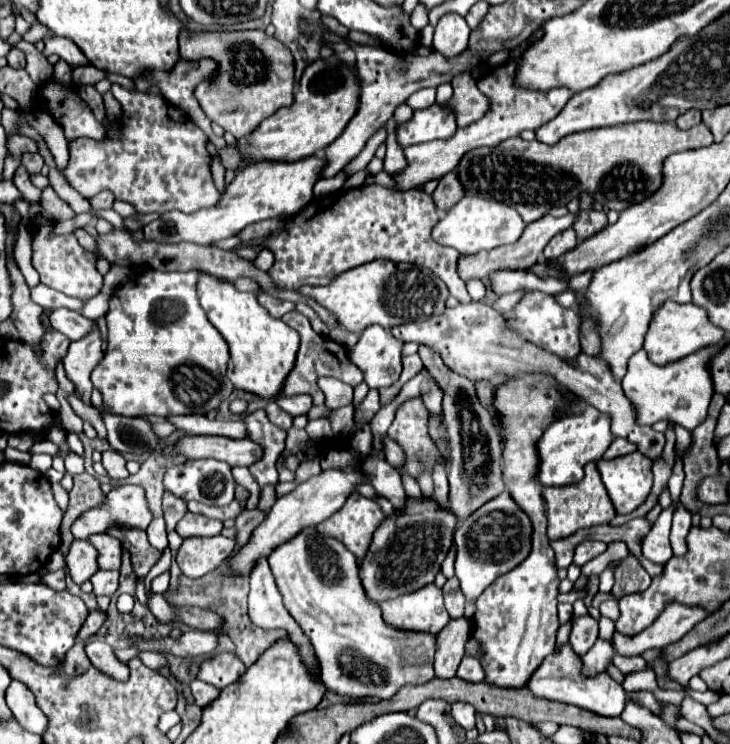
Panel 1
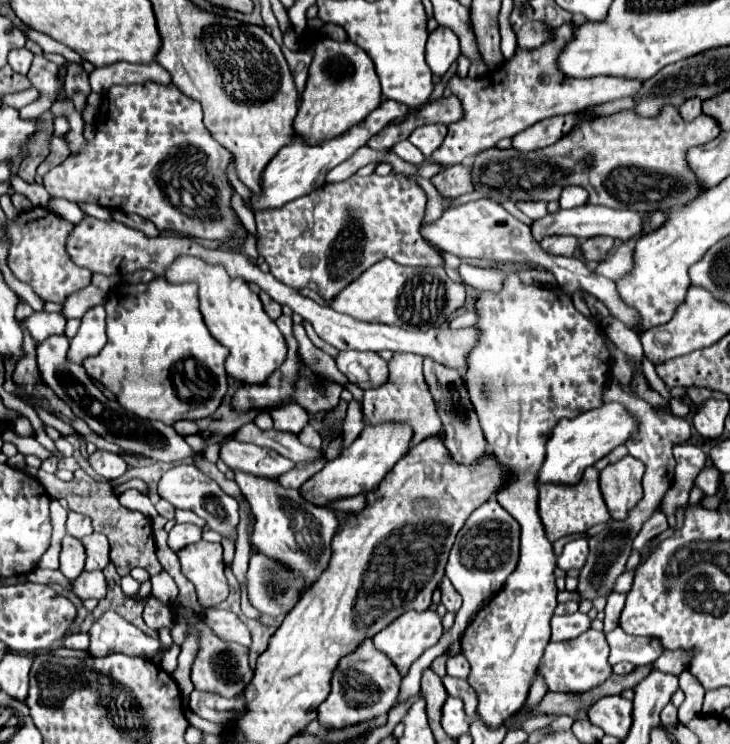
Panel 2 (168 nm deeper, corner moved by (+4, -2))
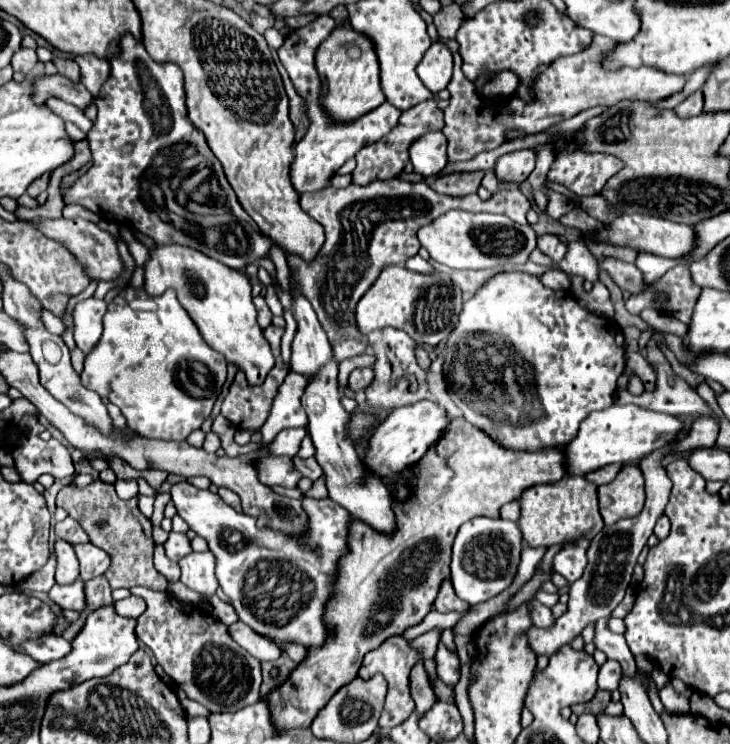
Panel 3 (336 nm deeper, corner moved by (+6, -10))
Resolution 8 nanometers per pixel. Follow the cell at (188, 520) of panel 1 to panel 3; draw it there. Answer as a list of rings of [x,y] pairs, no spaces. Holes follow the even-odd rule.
[[[171,532],[169,534],[169,540],[163,544],[165,546],[165,554],[171,562],[179,562],[183,556],[187,556],[191,552],[191,546],[189,546],[189,538],[185,534],[175,534]]]

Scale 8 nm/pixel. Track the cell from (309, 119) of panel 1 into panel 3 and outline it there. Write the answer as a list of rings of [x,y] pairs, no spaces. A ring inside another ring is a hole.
[[[349,22],[337,24],[317,50],[317,72],[323,82],[321,102],[335,120],[355,120],[385,102],[379,80],[379,60],[369,36],[353,30]]]

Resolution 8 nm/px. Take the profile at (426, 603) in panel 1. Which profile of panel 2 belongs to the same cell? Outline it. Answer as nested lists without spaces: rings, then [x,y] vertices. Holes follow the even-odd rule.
[[[407,610],[405,614],[399,616],[399,620],[393,620],[387,628],[383,628],[381,632],[377,632],[373,636],[373,642],[375,646],[385,652],[395,664],[397,668],[403,672],[403,676],[407,674],[409,666],[413,664],[413,660],[417,660],[427,648],[435,646],[437,640],[441,638],[443,634],[443,626],[441,626],[441,616],[435,612],[435,610],[423,610],[423,612],[417,612],[417,610]]]

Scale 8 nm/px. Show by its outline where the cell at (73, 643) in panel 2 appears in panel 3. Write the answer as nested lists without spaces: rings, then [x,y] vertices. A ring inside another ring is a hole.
[[[47,634],[41,640],[25,640],[21,648],[39,664],[59,660],[69,654],[69,642],[57,634]]]

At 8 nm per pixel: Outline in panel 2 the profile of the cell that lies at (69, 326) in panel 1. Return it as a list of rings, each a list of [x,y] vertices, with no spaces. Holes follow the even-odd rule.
[[[35,312],[33,316],[23,320],[23,326],[37,342],[43,342],[55,334],[63,336],[65,324],[67,324],[67,318],[63,314],[49,314],[49,312]]]

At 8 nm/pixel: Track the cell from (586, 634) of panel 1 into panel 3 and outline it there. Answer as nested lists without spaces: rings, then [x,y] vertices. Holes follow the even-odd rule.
[[[535,598],[529,600],[529,616],[531,616],[531,622],[533,626],[539,626],[539,628],[549,628],[549,624],[553,624],[553,614],[547,606],[543,606],[541,602],[537,602]]]

